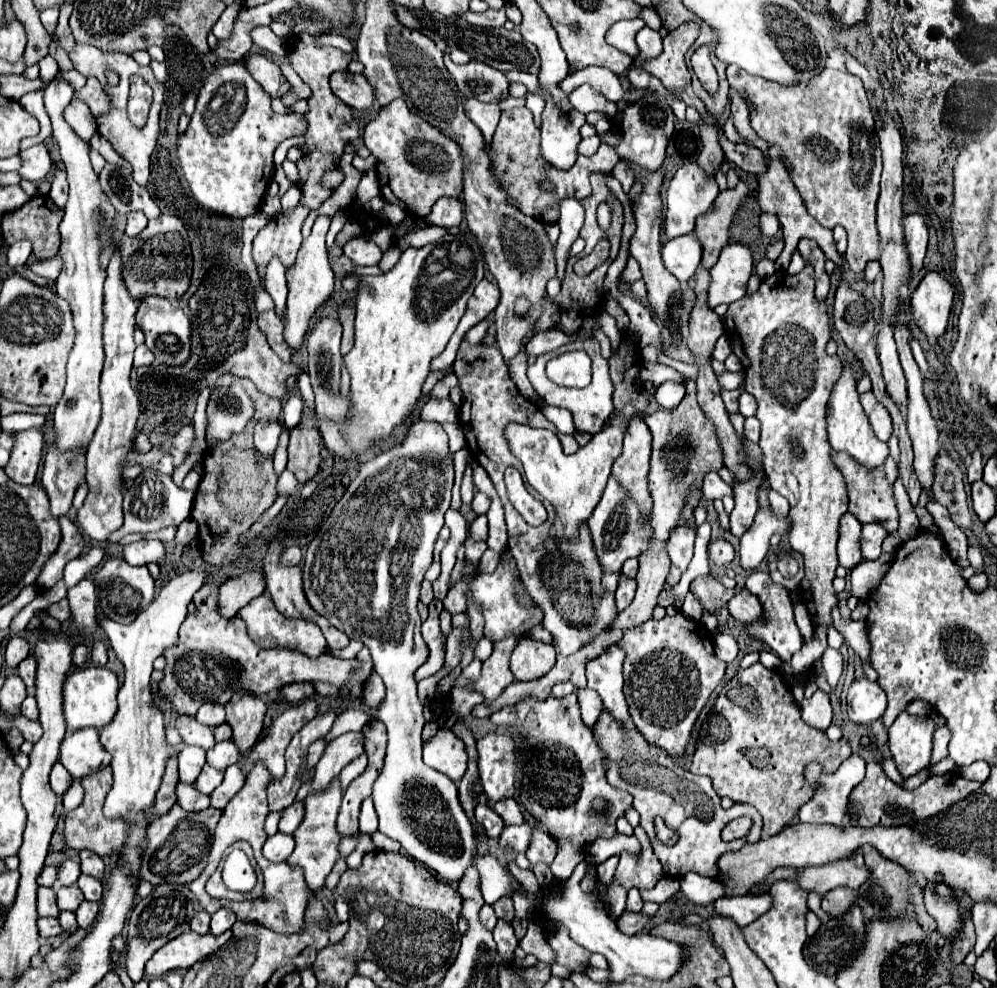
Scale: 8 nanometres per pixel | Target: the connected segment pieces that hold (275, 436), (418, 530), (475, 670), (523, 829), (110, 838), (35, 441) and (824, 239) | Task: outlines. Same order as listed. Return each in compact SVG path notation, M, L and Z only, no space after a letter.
M256 423L254 431L254 451L258 451L264 457L274 457L278 449L282 427L280 423Z
M434 429L432 433L424 433L422 437L406 437L406 441L402 445L396 445L394 449L386 451L386 453L380 453L376 455L374 459L366 461L360 465L360 471L356 475L356 479L348 485L346 493L342 495L342 499L336 503L336 507L332 509L332 515L326 519L326 523L322 525L322 529L314 535L312 543L308 545L308 553L306 553L306 559L304 559L304 593L306 593L306 599L308 603L312 605L312 609L316 613L320 613L322 617L326 617L336 629L344 631L350 639L360 639L368 649L370 649L370 655L372 655L372 663L374 663L374 671L382 677L384 685L386 685L386 699L380 703L378 711L374 713L374 717L378 721L382 721L386 727L388 727L388 751L386 751L386 761L384 761L384 769L380 773L380 777L376 779L374 783L374 793L372 793L372 799L374 799L374 807L376 807L376 813L378 813L378 819L380 819L380 827L378 831L382 831L384 835L388 835L390 839L396 839L402 849L406 851L406 855L414 857L416 861L424 863L430 871L434 871L440 879L446 879L446 881L458 881L462 877L462 873L474 863L480 871L480 891L484 895L484 901L488 905L494 905L494 901L498 901L500 897L504 895L512 895L518 887L516 879L490 855L486 853L482 859L474 859L476 857L476 841L474 841L474 829L466 817L466 813L462 811L460 807L460 801L458 801L458 791L456 791L456 785L452 779L448 779L446 775L442 775L440 771L428 767L424 761L422 761L422 739L420 739L420 733L422 733L422 727L424 727L424 717L422 717L422 703L418 701L418 695L416 695L416 681L414 681L414 671L426 661L428 657L428 647L420 635L420 615L418 615L418 609L416 609L416 603L418 603L418 595L420 595L420 585L422 585L422 579L424 579L424 573L428 569L428 565L432 563L432 549L434 549L434 539L438 537L442 525L444 525L444 513L446 509L450 507L450 491L452 491L452 483L454 483L454 467L452 467L452 455L448 451L448 437L440 437L440 435L434 435Z
M474 657L474 661L462 669L462 677L468 679L468 683L474 683L476 677L480 675L480 669L482 669L482 661L478 657Z
M524 823L524 825L512 825L512 827L504 827L502 837L498 841L500 841L500 845L510 845L514 851L524 853L530 847L532 833L534 833L534 827L528 825L528 823Z
M102 767L92 775L82 777L82 787L84 787L84 801L78 809L68 811L66 821L64 821L64 839L66 845L82 851L82 849L90 849L96 855L104 857L104 855L120 855L120 851L126 845L126 833L128 833L128 823L126 821L118 821L118 819L108 819L102 813L102 805L104 799L110 791L112 785L112 769L110 767Z
M38 429L20 431L16 437L16 445L10 453L10 463L4 467L6 475L20 483L20 485L32 485L36 479L38 463L42 457L42 433Z
M768 157L768 171L762 173L762 175L758 175L758 185L760 185L760 189L758 189L758 203L760 203L762 211L776 215L780 219L780 223L782 223L782 229L784 229L784 249L782 249L780 257L774 261L776 263L776 271L778 269L782 269L782 271L788 269L790 257L796 251L796 245L798 245L798 241L802 237L808 237L808 239L818 241L818 245L826 253L826 257L830 261L834 261L838 267L844 267L844 257L836 251L836 243L834 243L832 231L830 229L824 229L822 225L818 225L818 221L814 221L814 217L810 217L806 213L806 207L802 203L802 197L800 197L798 189L794 187L794 183L792 183L786 167L780 161L770 161L770 157Z

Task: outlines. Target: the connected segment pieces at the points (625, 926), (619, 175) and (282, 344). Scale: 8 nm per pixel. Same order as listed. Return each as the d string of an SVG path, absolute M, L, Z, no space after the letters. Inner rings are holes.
M624 911L616 925L618 925L620 931L624 931L626 935L634 935L634 933L642 933L642 931L646 929L648 921L650 921L650 917L644 915L644 913L628 913L628 911Z
M618 161L618 165L612 169L612 175L622 183L622 187L624 187L624 193L630 193L630 189L632 189L632 173L630 173L630 169L622 163L622 161Z
M264 311L264 313L260 313L260 317L258 317L258 325L260 325L260 329L266 333L266 339L268 339L270 347L274 349L274 353L276 353L278 357L282 357L282 361L290 361L292 351L290 351L290 347L288 347L286 341L284 341L284 335L282 335L284 325L282 325L280 317L278 317L274 311Z

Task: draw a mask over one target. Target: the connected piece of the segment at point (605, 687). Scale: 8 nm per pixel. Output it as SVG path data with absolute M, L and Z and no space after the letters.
M618 643L610 645L604 653L600 653L596 659L590 659L586 663L586 677L588 677L588 687L598 691L602 697L604 707L618 719L622 725L630 721L628 715L628 703L622 693L624 677L622 677L622 663L624 663L626 653Z

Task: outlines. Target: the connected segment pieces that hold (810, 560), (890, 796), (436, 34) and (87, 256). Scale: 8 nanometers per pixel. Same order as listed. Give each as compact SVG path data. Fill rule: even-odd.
M806 263L806 267L798 275L788 275L788 273L774 273L766 279L762 279L760 289L754 295L746 295L740 301L732 303L724 315L726 323L726 335L734 339L736 331L742 341L742 351L744 351L744 377L746 377L746 391L754 395L758 403L756 417L762 425L760 441L758 445L762 447L764 453L764 471L766 471L766 481L768 485L778 491L782 497L788 499L790 503L790 531L788 539L794 551L798 551L804 557L804 567L806 567L806 577L804 583L808 585L806 589L806 599L802 601L814 621L814 639L806 641L798 653L792 655L788 663L784 663L784 673L794 675L802 673L806 667L810 667L818 657L822 657L826 645L826 627L832 625L830 611L838 603L832 579L834 571L838 567L838 557L836 557L836 543L838 543L838 527L840 519L848 509L848 493L846 493L846 481L840 469L834 467L832 461L832 449L826 437L826 403L832 393L834 381L840 377L842 363L838 355L828 355L826 353L826 343L832 339L830 331L830 317L824 301L818 301L814 297L814 267ZM796 445L802 449L796 453Z
M868 763L866 777L860 785L856 785L852 789L850 799L856 803L858 813L860 813L858 825L862 825L862 827L888 825L890 827L890 825L906 825L906 823L936 815L936 813L944 811L946 807L950 807L954 801L960 801L968 793L976 791L978 785L980 785L978 781L968 781L962 775L956 777L952 773L944 773L944 775L930 775L918 789L906 791L900 785L896 785L894 781L890 781L878 763Z
M392 1L392 7L394 7L394 15L398 17L398 21L402 25L406 25L408 29L420 31L422 35L430 37L438 45L460 47L460 49L468 51L474 59L478 59L482 63L488 63L490 67L494 67L494 69L498 69L502 73L508 73L512 69L534 73L534 75L540 73L540 55L538 55L536 45L524 41L522 35L516 29L514 31L508 31L508 29L500 27L500 29L488 29L488 31L484 31L480 27L468 25L468 21L464 21L464 19L444 17L440 13L430 13L426 9L408 9L408 7L398 5L394 1Z
M62 77L52 79L44 91L44 105L54 129L52 135L60 147L60 157L66 165L68 183L70 183L70 199L64 207L64 219L60 221L60 233L62 233L60 255L64 259L64 269L60 277L56 279L56 291L60 297L70 301L70 307L74 313L74 327L76 327L76 345L70 351L70 359L68 359L68 381L66 381L64 397L55 406L53 413L56 439L58 439L58 447L62 449L86 447L100 421L98 383L100 383L100 371L104 363L102 287L104 287L106 271L100 269L98 257L100 257L102 245L110 237L110 227L114 225L114 215L116 215L116 209L110 205L104 191L100 189L98 175L94 173L90 165L86 141L82 141L62 117L62 109L72 101L72 97L74 97L72 85L68 85L68 81L64 81Z

